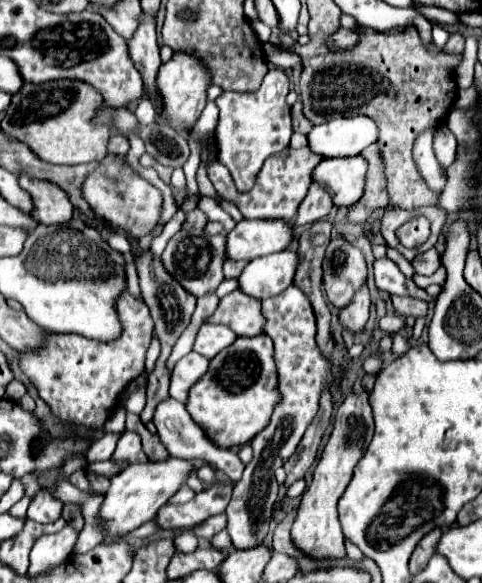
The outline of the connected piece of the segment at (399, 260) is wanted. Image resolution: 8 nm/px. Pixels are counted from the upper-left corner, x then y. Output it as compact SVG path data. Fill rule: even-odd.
M386 246L386 256L397 264L401 272L407 278L412 278L415 275L415 271L411 263L396 249Z

